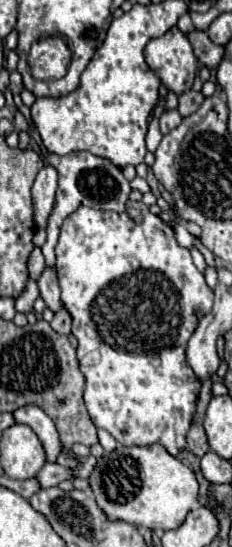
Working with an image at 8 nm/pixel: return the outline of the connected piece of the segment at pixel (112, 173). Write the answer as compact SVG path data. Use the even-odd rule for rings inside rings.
M72 152L66 156L46 154L46 164L54 166L58 170L58 176L60 176L58 178L58 190L56 190L56 204L54 204L54 210L48 218L48 226L46 226L46 242L40 248L44 258L46 258L46 264L54 266L54 262L56 262L54 248L56 248L56 242L60 236L60 226L66 220L66 216L70 216L80 206L88 206L94 210L124 212L132 188L130 188L130 182L124 178L124 174L118 166L114 166L106 158L92 156L88 152Z

